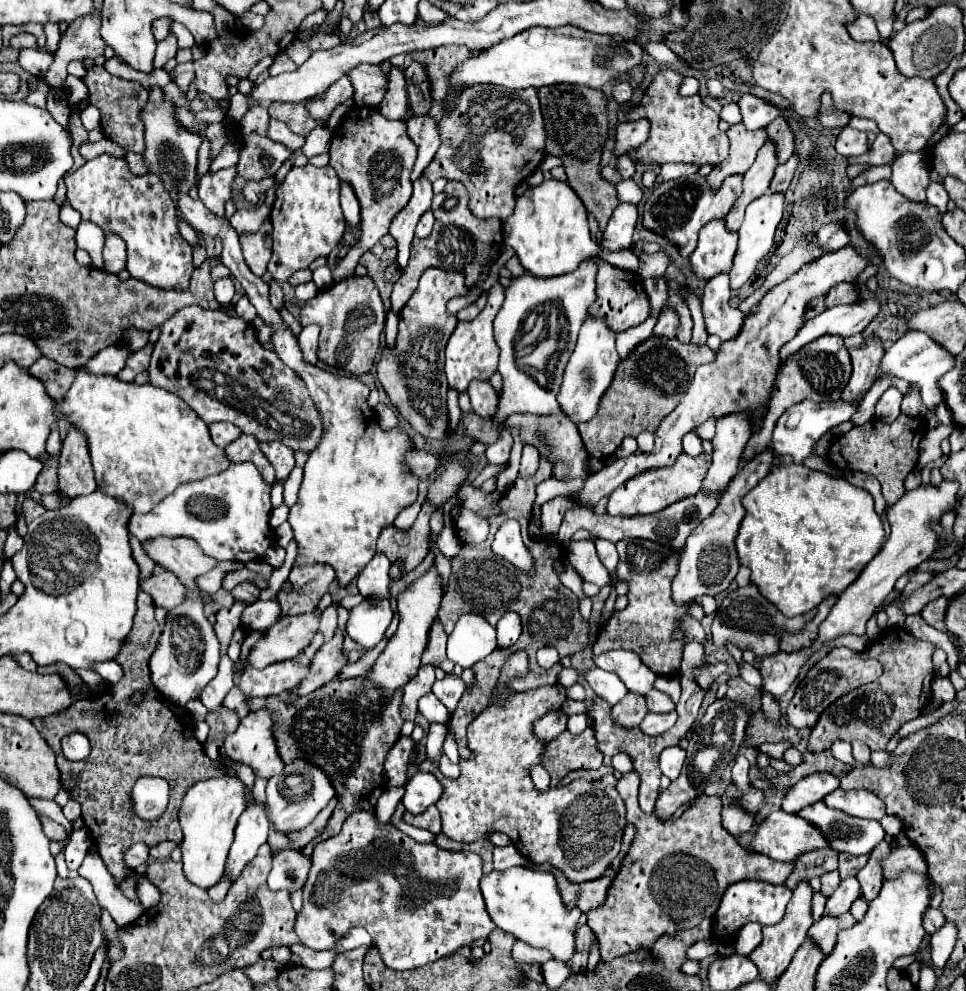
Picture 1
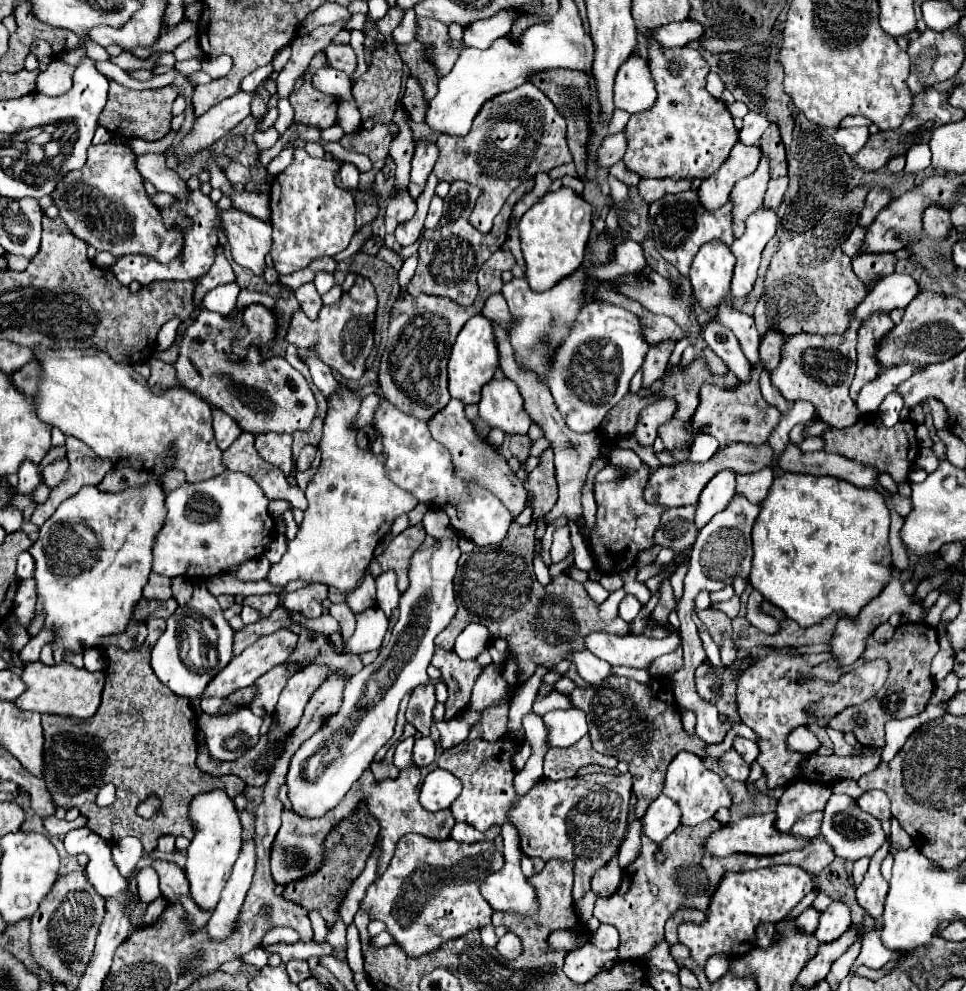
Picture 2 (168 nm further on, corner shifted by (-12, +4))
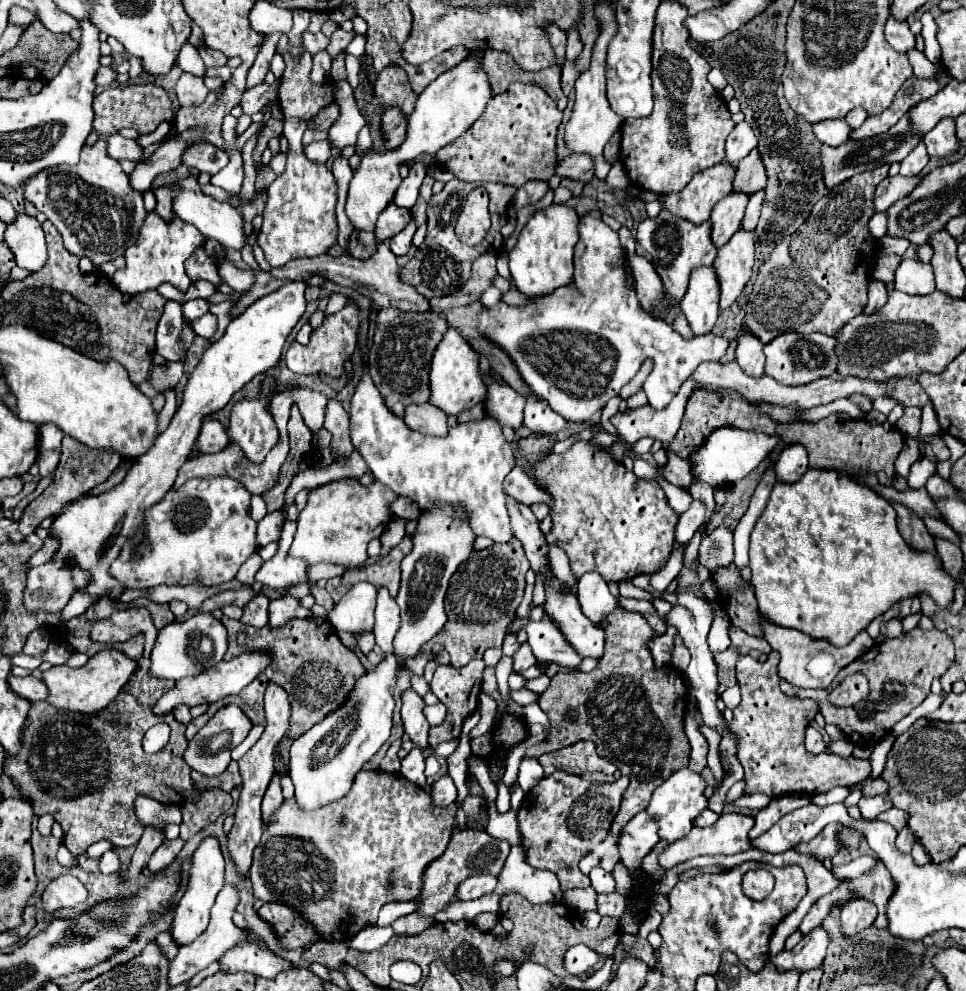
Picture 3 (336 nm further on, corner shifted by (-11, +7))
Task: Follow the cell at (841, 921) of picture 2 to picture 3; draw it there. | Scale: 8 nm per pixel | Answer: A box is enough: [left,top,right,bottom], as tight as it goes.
[770,926,830,970]

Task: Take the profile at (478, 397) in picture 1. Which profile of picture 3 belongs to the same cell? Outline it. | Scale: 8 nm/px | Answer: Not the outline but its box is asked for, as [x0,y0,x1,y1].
[484,382,524,430]

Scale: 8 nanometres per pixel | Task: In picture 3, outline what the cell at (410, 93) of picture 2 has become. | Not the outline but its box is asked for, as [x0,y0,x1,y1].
[382,108,408,148]

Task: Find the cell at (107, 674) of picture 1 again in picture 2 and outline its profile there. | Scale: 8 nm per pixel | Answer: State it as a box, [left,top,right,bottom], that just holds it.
[83,649,107,671]

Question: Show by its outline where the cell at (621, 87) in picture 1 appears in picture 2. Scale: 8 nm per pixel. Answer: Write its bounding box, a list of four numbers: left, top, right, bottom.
[615,53,657,115]

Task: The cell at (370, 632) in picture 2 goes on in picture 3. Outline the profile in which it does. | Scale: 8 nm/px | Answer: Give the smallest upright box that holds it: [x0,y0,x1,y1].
[354,632,376,654]

